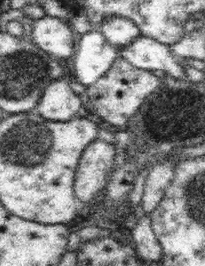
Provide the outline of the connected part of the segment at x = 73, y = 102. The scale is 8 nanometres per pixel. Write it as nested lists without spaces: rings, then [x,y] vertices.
[[[64,77],[44,88],[40,101],[32,111],[47,120],[68,121],[84,115],[88,107],[83,95],[76,94]]]

